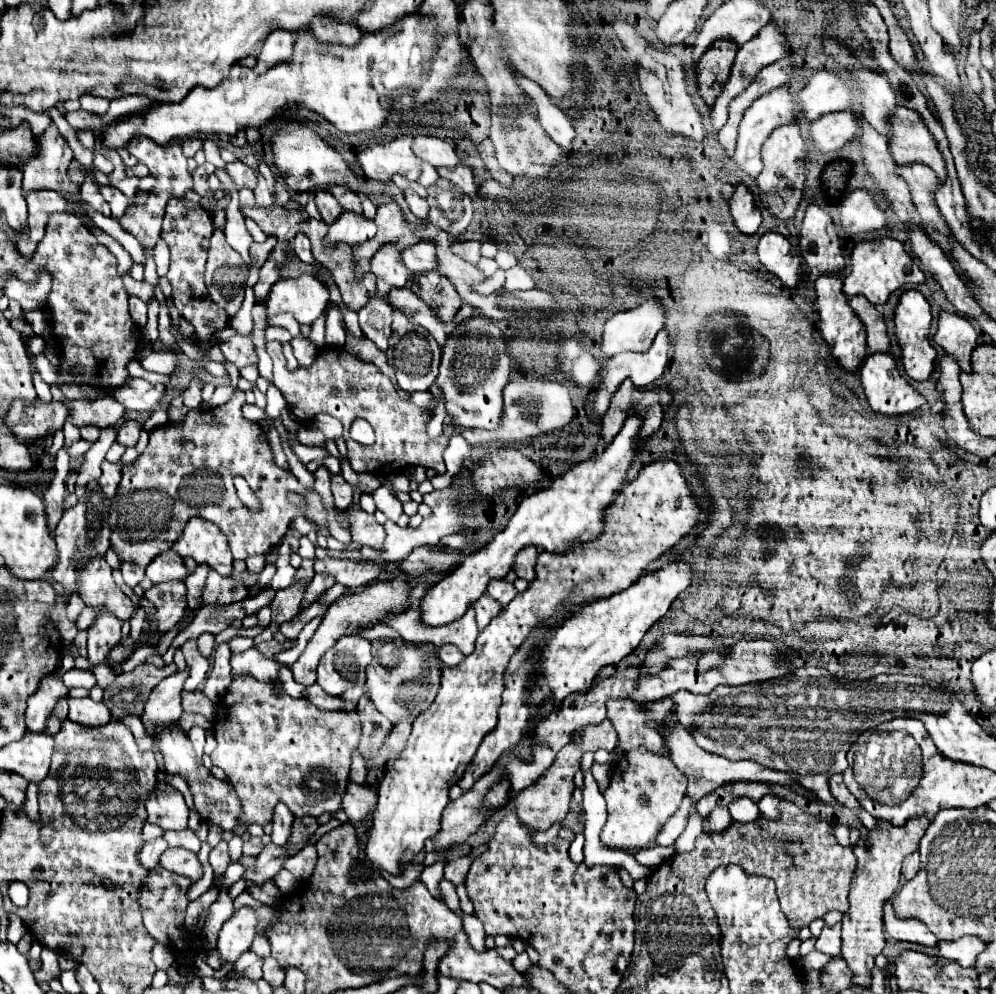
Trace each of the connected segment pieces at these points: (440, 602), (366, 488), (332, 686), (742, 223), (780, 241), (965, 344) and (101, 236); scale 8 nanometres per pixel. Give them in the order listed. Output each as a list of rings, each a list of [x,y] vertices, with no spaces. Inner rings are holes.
[[[629,417],[613,443],[607,445],[601,455],[593,455],[589,461],[579,463],[563,475],[551,479],[551,487],[525,497],[519,503],[515,515],[509,519],[505,531],[497,533],[495,539],[481,551],[467,555],[461,567],[445,575],[435,587],[429,589],[423,603],[419,605],[423,623],[429,627],[441,627],[465,615],[467,607],[485,593],[491,579],[501,579],[511,571],[511,563],[517,551],[525,545],[541,545],[545,547],[545,551],[565,553],[571,541],[589,541],[591,537],[599,537],[599,531],[603,527],[603,513],[607,505],[615,501],[617,491],[625,481],[627,469],[631,467],[631,461],[639,451],[637,447],[641,447],[641,443],[635,441],[637,431],[639,417]]]
[[[343,461],[343,473],[341,473],[341,475],[343,475],[345,481],[347,481],[353,489],[357,489],[359,493],[373,495],[373,491],[381,487],[381,479],[379,479],[377,475],[373,475],[373,473],[355,473],[355,471],[351,469],[351,465],[349,465],[349,461]]]
[[[357,635],[341,637],[321,659],[317,667],[317,683],[323,687],[325,693],[339,697],[349,683],[355,683],[355,677],[365,677],[365,667],[371,663],[371,643]]]
[[[739,185],[729,201],[729,209],[731,209],[731,217],[733,223],[737,227],[739,233],[743,235],[755,235],[759,225],[761,225],[761,213],[759,207],[755,205],[753,195],[749,193],[749,189],[745,185]]]
[[[765,233],[757,245],[757,257],[763,267],[775,275],[783,287],[797,289],[795,281],[799,281],[799,257],[793,255],[793,247],[789,239],[779,233]]]
[[[949,311],[939,313],[933,343],[945,353],[953,355],[963,371],[971,371],[971,351],[977,347],[977,339],[979,333],[971,321]]]
[[[91,229],[91,233],[97,237],[97,241],[99,243],[103,243],[103,245],[107,245],[111,251],[113,251],[113,255],[117,257],[117,267],[119,267],[119,275],[123,277],[123,275],[127,275],[129,271],[131,271],[131,265],[133,265],[133,261],[131,261],[131,255],[121,247],[121,243],[117,243],[113,237],[109,237],[107,233],[103,233],[101,229]]]

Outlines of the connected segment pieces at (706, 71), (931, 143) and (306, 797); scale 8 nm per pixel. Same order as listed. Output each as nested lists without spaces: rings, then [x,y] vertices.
[[[721,41],[721,43],[713,45],[697,63],[699,95],[703,97],[703,101],[709,107],[713,107],[717,95],[721,93],[723,85],[727,83],[735,53],[737,53],[737,45],[731,45],[729,41]]]
[[[895,107],[889,115],[889,151],[895,163],[923,163],[931,167],[943,181],[945,161],[937,149],[933,135],[925,127],[927,125],[915,111],[907,107]]]
[[[249,675],[235,677],[223,695],[215,719],[217,749],[211,753],[215,767],[221,767],[235,787],[241,801],[243,815],[239,825],[267,825],[277,803],[285,803],[295,817],[319,817],[323,813],[337,813],[349,781],[351,753],[359,745],[361,723],[357,711],[351,713],[321,713],[309,699],[293,699],[283,689],[273,689],[273,683],[261,683]]]

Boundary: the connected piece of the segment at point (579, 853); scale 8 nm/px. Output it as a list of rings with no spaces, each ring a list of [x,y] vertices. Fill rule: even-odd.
[[[577,833],[575,841],[569,847],[569,857],[575,863],[583,863],[583,833]]]

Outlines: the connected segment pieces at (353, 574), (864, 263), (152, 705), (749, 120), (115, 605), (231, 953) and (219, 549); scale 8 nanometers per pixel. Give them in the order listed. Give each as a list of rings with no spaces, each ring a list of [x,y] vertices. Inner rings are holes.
[[[327,557],[325,559],[313,559],[313,569],[316,574],[326,573],[333,575],[337,583],[359,589],[365,585],[371,585],[379,577],[379,567],[370,562],[342,561]]]
[[[881,237],[873,241],[861,241],[855,245],[851,253],[851,273],[843,279],[843,293],[847,297],[863,295],[869,303],[881,305],[889,299],[889,295],[905,285],[917,285],[923,283],[925,275],[915,265],[911,255],[903,249],[903,243],[891,237]]]
[[[189,669],[177,671],[175,675],[163,679],[147,699],[145,713],[141,715],[141,721],[151,733],[151,725],[171,725],[171,721],[177,721],[183,713],[181,709],[181,691],[183,683],[189,677]]]
[[[783,85],[779,89],[769,91],[767,95],[763,95],[761,99],[757,99],[743,115],[741,125],[739,125],[739,137],[737,137],[737,147],[735,147],[735,155],[733,161],[749,175],[749,177],[757,177],[761,173],[761,145],[765,143],[765,139],[771,135],[773,129],[793,123],[795,119],[795,111],[793,111],[793,99],[789,99],[789,87]]]
[[[91,559],[87,565],[79,563],[77,573],[79,585],[81,585],[81,599],[85,605],[89,605],[95,615],[101,615],[101,611],[109,611],[115,615],[121,623],[129,621],[137,607],[113,581],[111,567],[105,559]]]
[[[239,909],[219,931],[219,959],[221,965],[235,963],[245,951],[249,951],[255,937],[255,913],[251,909]]]
[[[193,517],[185,525],[181,539],[175,541],[173,551],[183,559],[193,559],[197,565],[207,565],[223,577],[233,571],[233,557],[227,537],[223,537],[223,531],[219,531],[217,525],[211,525],[211,521]]]

